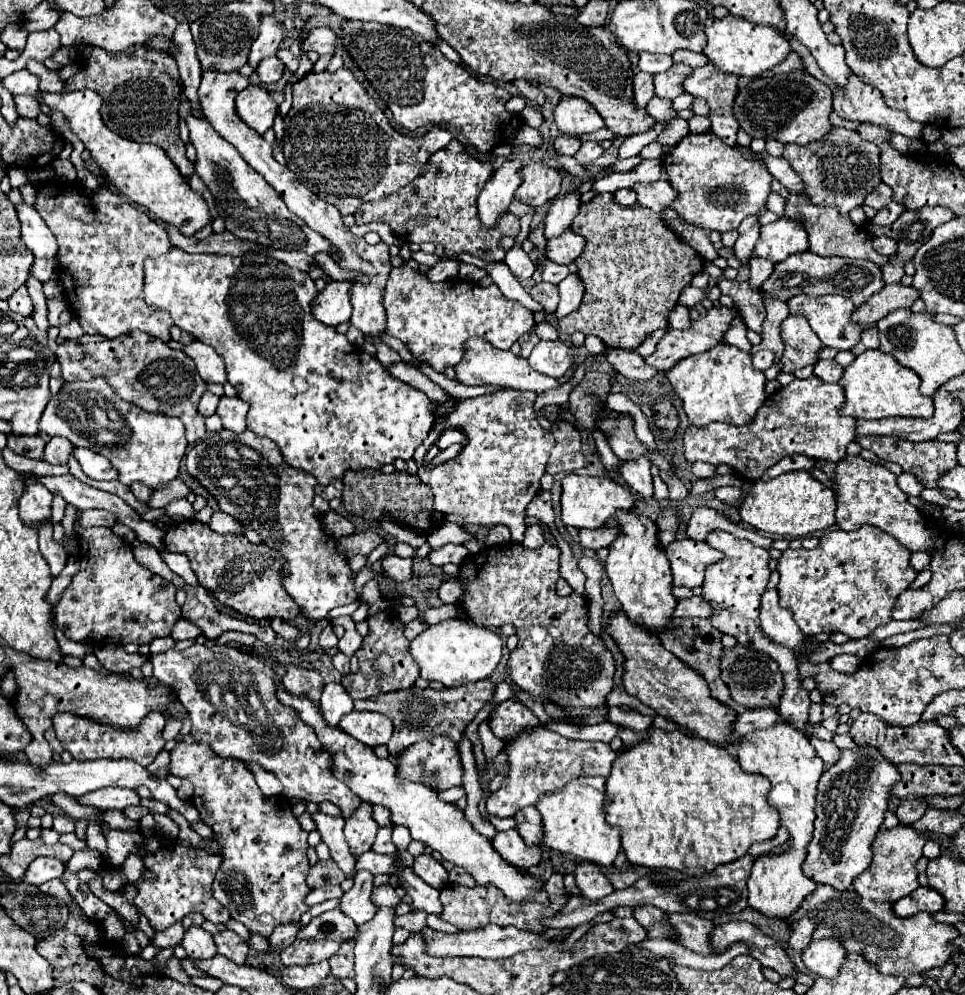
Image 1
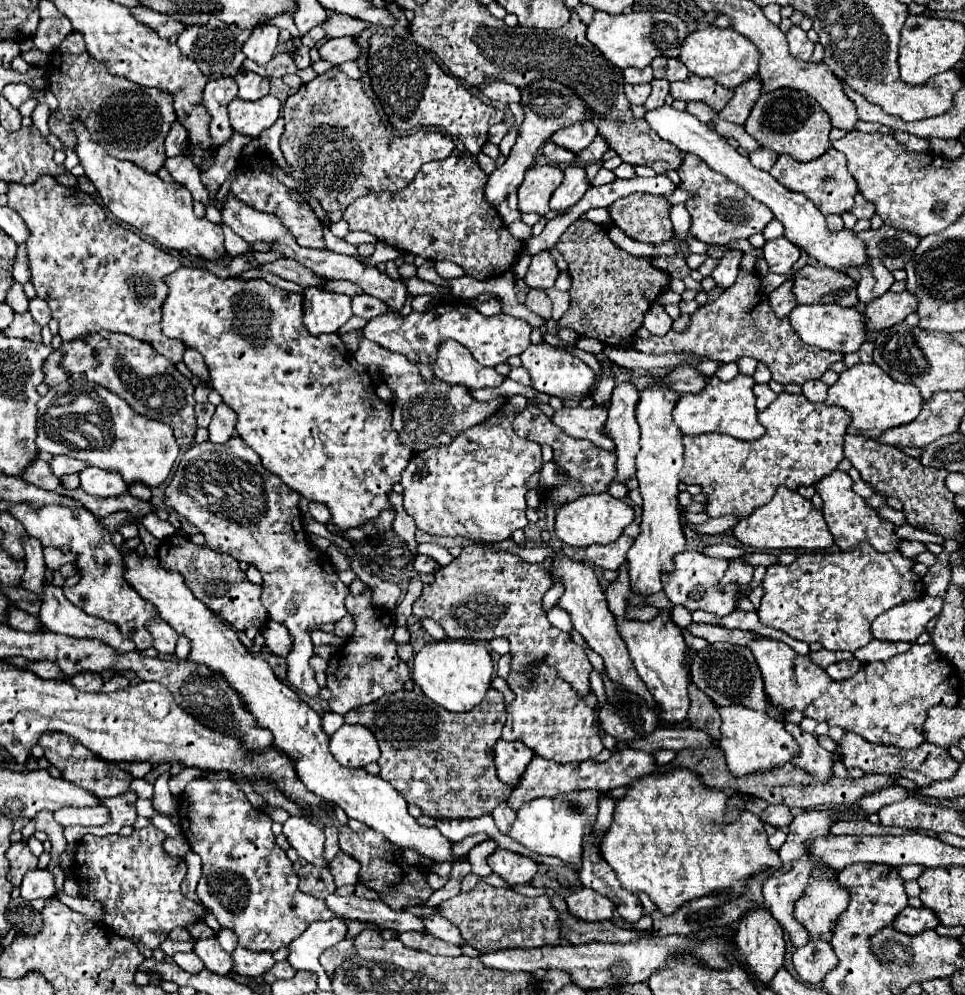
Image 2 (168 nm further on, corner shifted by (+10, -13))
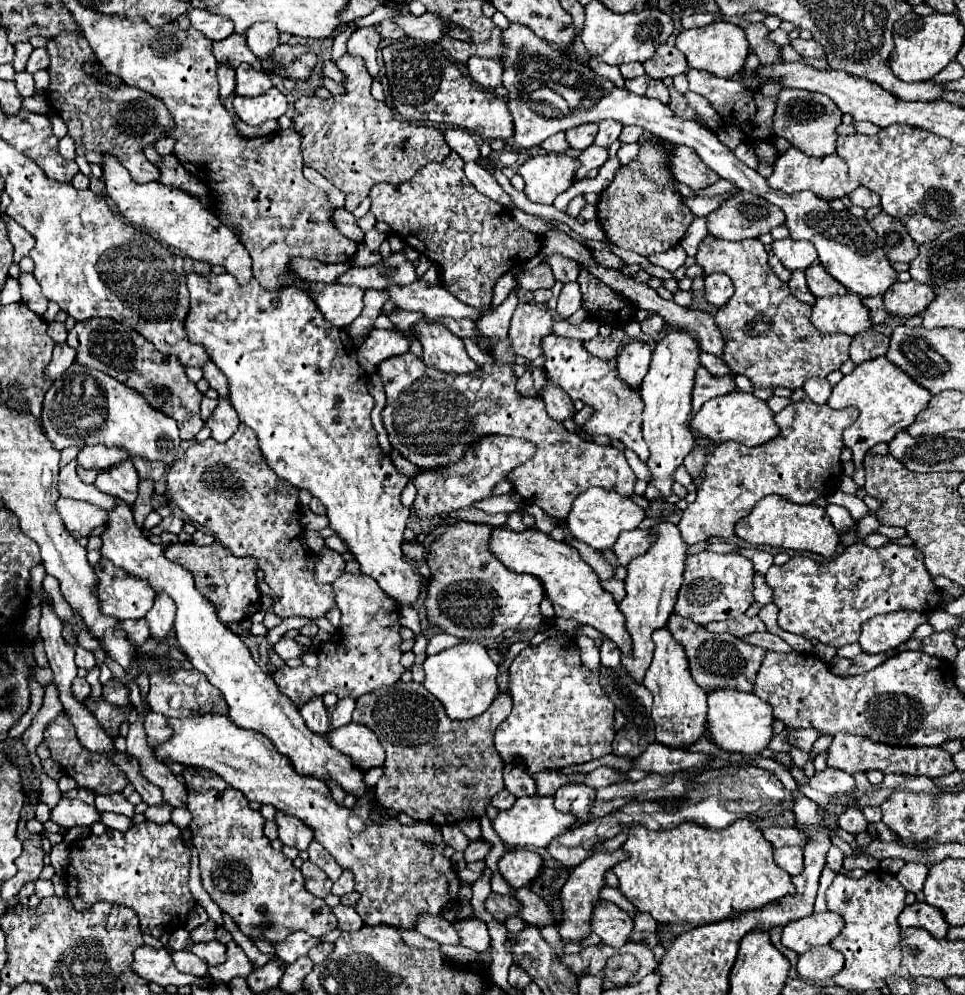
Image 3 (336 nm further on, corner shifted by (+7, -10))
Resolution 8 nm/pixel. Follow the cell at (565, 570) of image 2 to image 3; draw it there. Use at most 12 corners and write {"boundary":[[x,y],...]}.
{"boundary":[[494,528],[488,550],[532,574],[556,616],[630,654],[624,616],[578,550],[530,528]]}

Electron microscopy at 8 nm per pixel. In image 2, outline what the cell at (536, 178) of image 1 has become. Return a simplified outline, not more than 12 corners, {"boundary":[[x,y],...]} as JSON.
{"boundary":[[557,165],[527,169],[517,189],[521,213],[549,213],[561,185]]}

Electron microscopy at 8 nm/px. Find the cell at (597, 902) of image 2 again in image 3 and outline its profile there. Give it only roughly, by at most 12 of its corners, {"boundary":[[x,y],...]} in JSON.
{"boundary":[[612,902],[592,912],[592,932],[622,948],[632,940],[632,918]]}

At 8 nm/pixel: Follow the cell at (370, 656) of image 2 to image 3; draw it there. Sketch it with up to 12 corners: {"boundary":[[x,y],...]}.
{"boundary":[[364,574],[334,584],[342,612],[318,668],[280,666],[296,708],[400,680],[400,608]]}

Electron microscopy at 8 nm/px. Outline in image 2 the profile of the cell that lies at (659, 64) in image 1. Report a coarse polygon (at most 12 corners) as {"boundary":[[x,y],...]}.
{"boundary":[[629,67],[623,71],[625,83],[651,83],[653,71]]}

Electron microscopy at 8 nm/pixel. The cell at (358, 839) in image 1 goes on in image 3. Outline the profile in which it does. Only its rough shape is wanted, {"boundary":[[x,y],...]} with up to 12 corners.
{"boundary":[[342,872],[334,882],[332,894],[344,896],[354,890],[352,872]]}

